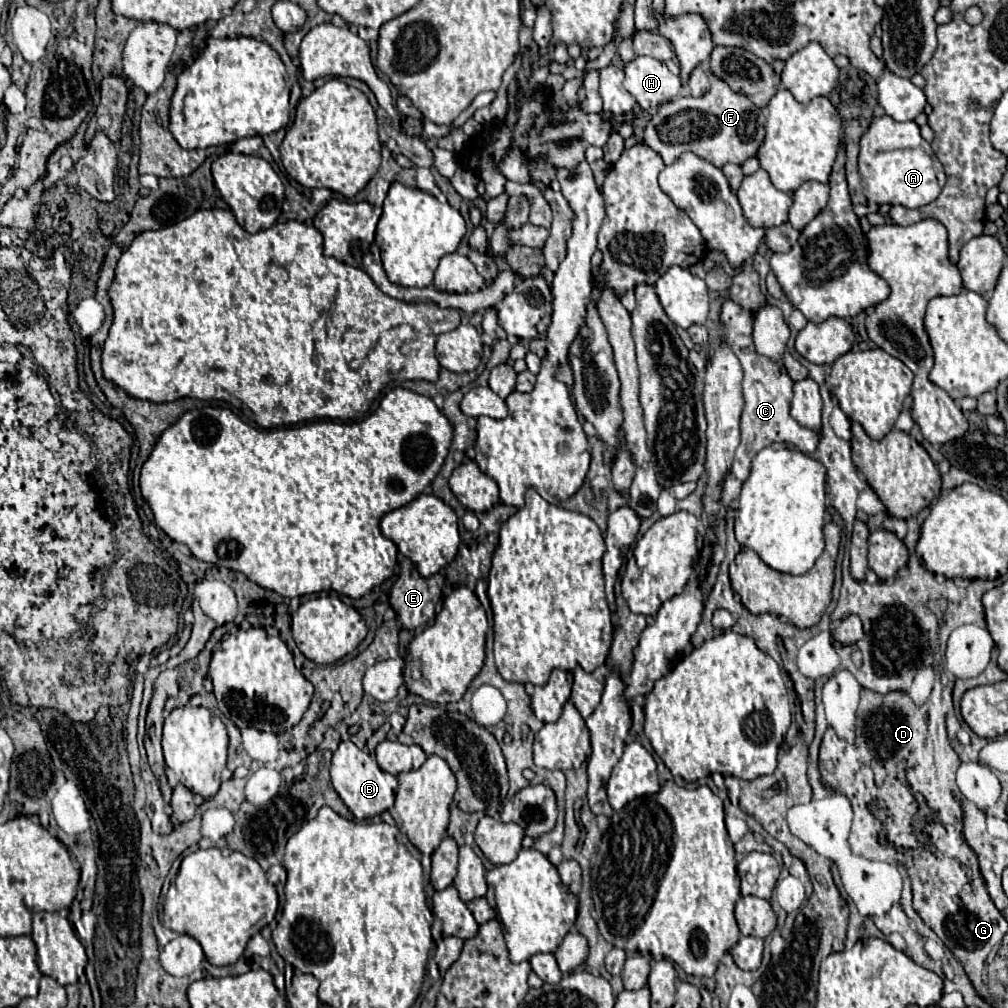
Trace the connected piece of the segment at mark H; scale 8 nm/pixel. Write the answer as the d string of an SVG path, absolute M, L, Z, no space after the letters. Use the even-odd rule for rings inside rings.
M636 57L626 63L624 73L624 87L648 113L654 113L662 103L668 103L682 93L680 77L654 57Z

